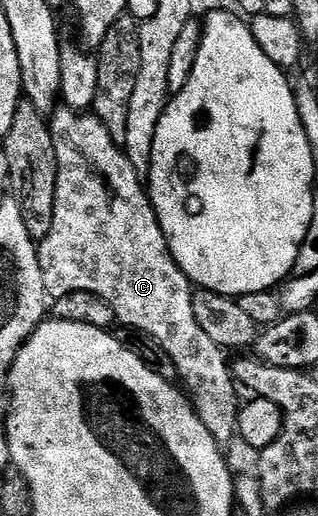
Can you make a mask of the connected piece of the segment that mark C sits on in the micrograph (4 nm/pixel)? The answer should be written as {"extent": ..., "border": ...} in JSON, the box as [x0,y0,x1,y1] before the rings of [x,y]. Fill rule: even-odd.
{"extent":[38,107,242,446],"border":[[[60,107],[50,118],[50,128],[58,179],[54,223],[50,223],[50,235],[38,243],[45,294],[55,299],[74,291],[90,291],[90,295],[98,295],[98,299],[110,303],[121,326],[128,326],[156,340],[173,360],[179,380],[190,394],[192,408],[196,410],[198,419],[202,419],[206,431],[214,435],[217,445],[227,446],[227,441],[238,433],[236,415],[242,404],[241,398],[236,398],[238,382],[232,376],[229,358],[224,358],[227,357],[225,350],[207,337],[206,331],[198,327],[198,319],[194,319],[194,286],[178,267],[166,243],[166,235],[158,223],[152,200],[148,198],[145,182],[138,171],[134,171],[134,163],[130,163],[128,154],[114,143],[110,131],[106,131],[94,115]]]}

